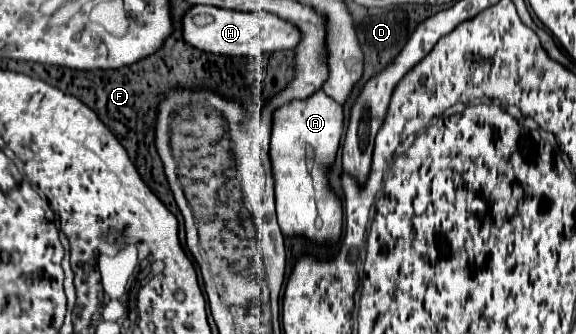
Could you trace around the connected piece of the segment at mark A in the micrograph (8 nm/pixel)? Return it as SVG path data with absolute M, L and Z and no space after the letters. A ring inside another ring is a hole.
M323 90L307 100L293 100L273 116L271 164L275 176L277 218L285 236L303 236L315 244L335 244L343 230L343 202L329 186L327 174L335 162L343 138L343 106ZM305 144L315 148L313 164L307 164Z

